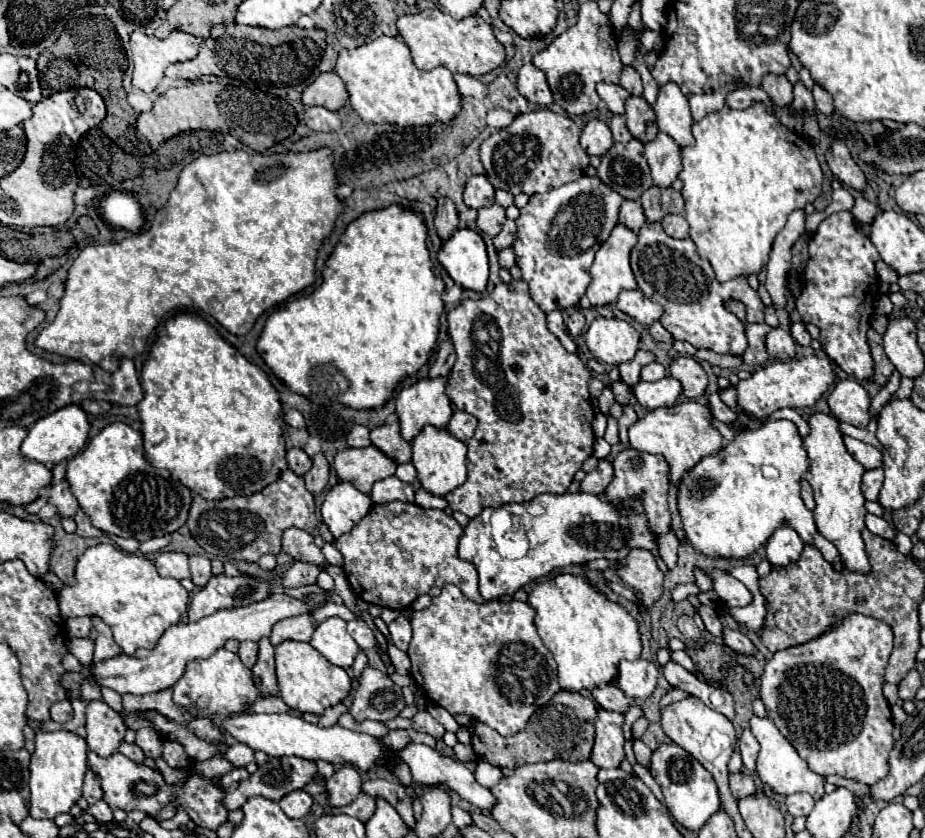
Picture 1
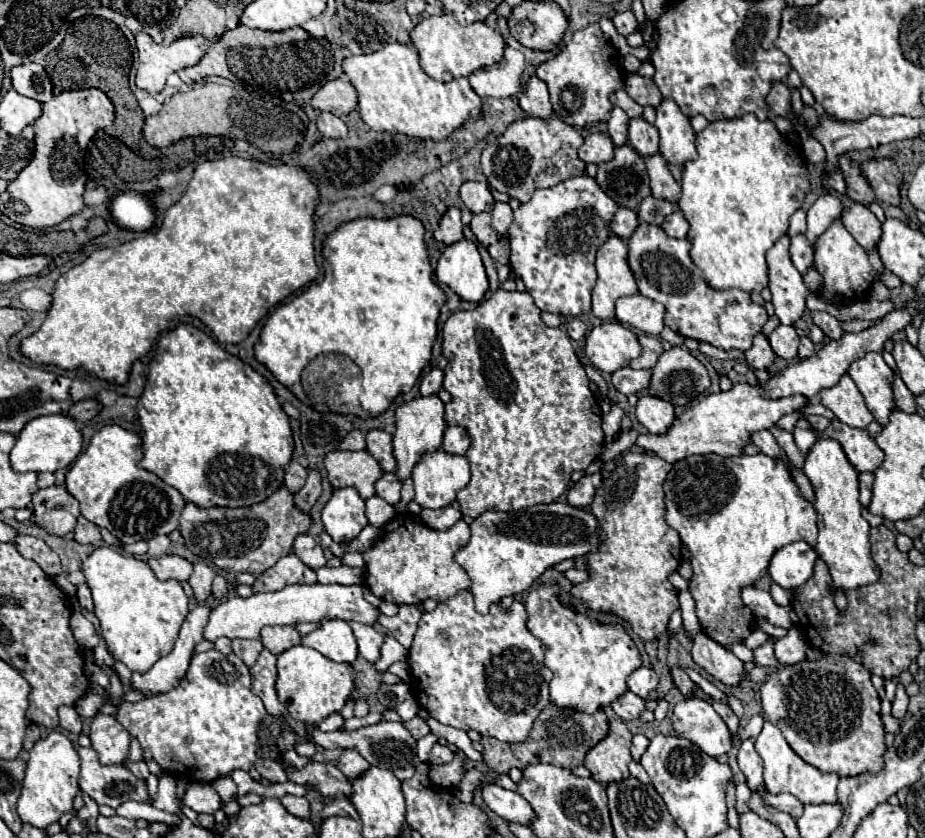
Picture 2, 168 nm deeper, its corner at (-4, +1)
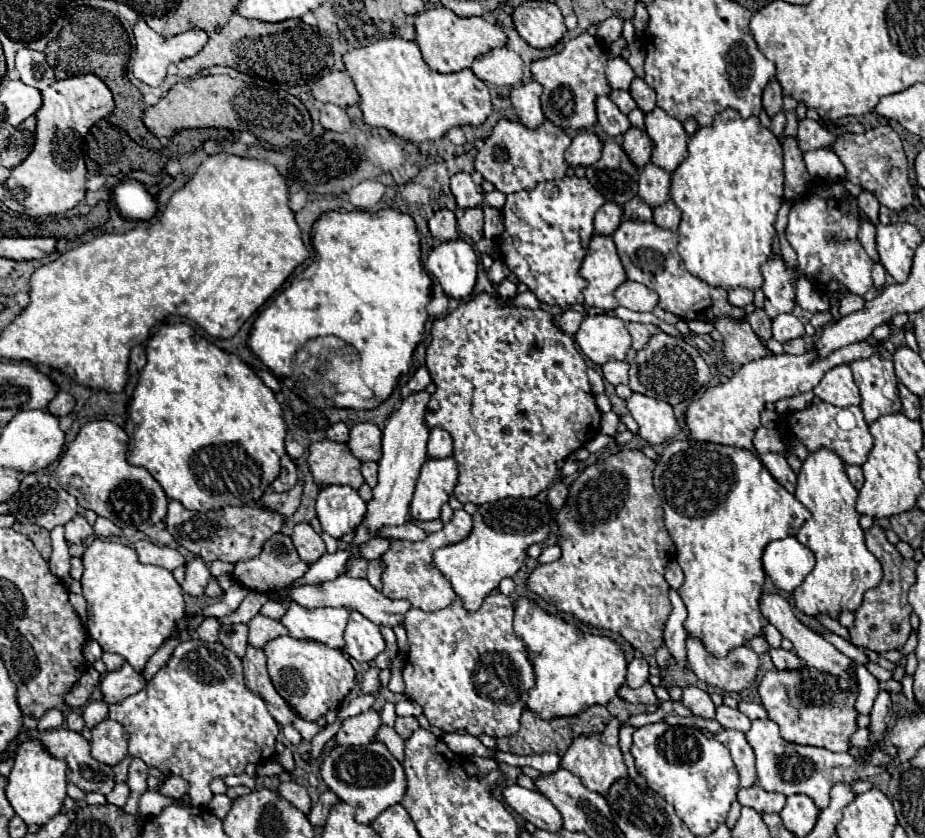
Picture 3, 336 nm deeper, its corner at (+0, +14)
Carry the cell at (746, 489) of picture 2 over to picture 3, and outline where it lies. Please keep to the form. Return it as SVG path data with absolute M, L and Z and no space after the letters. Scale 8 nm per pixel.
M689 439L673 441L665 447L655 465L653 483L663 501L665 527L677 547L677 563L681 565L685 575L685 581L677 593L689 613L683 623L687 637L699 639L713 657L725 657L731 649L741 647L749 639L761 635L763 627L767 625L759 609L759 599L765 583L765 571L761 563L765 545L773 539L795 535L799 527L809 519L809 513L769 475L759 457L739 447L725 447Z

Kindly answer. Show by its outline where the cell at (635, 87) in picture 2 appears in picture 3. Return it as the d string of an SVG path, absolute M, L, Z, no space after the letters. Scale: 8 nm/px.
M633 79L629 93L643 113L649 113L649 111L655 109L655 93L643 79Z

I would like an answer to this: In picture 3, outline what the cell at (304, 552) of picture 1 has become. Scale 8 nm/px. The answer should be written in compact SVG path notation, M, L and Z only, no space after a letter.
M299 523L295 525L295 531L291 535L295 549L299 553L299 557L305 563L315 563L321 555L325 555L325 543L321 539L319 533L313 531L313 527L309 523Z

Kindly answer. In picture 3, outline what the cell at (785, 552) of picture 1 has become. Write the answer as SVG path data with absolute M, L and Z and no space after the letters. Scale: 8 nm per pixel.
M795 537L771 541L763 551L763 569L781 591L797 589L813 571L815 557Z

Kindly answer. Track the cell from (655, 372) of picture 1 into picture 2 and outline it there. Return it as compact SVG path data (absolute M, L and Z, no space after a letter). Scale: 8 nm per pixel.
M629 366L613 372L615 388L627 396L649 388L649 378L651 378L651 370L633 370Z

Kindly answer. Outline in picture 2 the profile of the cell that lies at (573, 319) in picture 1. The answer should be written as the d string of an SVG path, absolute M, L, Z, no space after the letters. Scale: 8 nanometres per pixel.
M581 318L569 320L569 324L567 324L567 334L569 334L573 340L583 340L583 338L585 338L585 332L587 332L587 324L585 324Z

